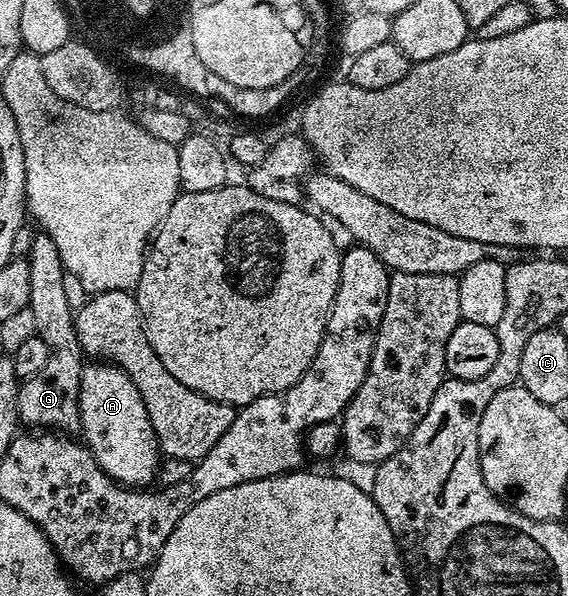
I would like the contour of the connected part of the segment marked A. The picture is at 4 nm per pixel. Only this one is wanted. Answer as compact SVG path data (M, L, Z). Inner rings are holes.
M101 360L91 361L82 367L78 407L80 434L83 434L81 437L100 468L104 468L110 478L115 478L123 486L149 487L158 472L160 451L152 432L152 420L148 420L148 408L144 408L144 400L140 400L136 384L128 380L119 366L109 365Z

